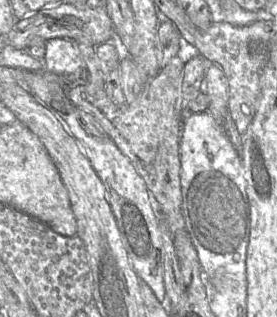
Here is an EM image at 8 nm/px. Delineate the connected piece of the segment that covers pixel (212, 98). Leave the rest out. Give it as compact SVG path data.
M213 64L208 68L204 80L204 88L205 94L209 97L207 112L221 124L228 110L229 82L218 64Z

